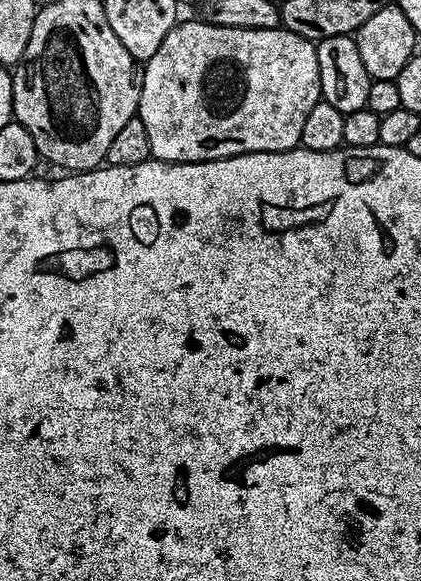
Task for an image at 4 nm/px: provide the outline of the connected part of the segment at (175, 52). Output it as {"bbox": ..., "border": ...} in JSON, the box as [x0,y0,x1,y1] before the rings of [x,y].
{"bbox":[137,21,322,163],"border":[[[201,21],[194,23],[179,22],[164,37],[160,49],[152,53],[152,57],[145,60],[140,71],[140,101],[138,102],[137,118],[144,121],[144,129],[148,129],[148,145],[153,158],[164,163],[203,163],[213,159],[227,159],[237,155],[247,155],[257,151],[293,151],[299,146],[304,133],[304,121],[308,113],[312,113],[312,105],[322,99],[320,89],[320,65],[318,64],[318,49],[311,40],[300,37],[285,27],[276,29],[244,29],[243,27],[221,27]]]}

